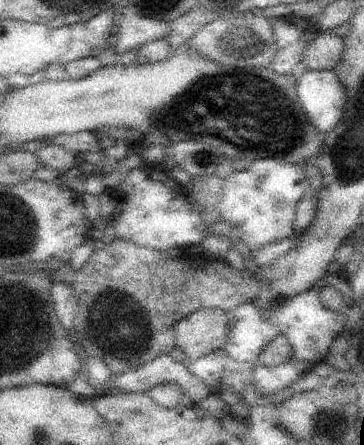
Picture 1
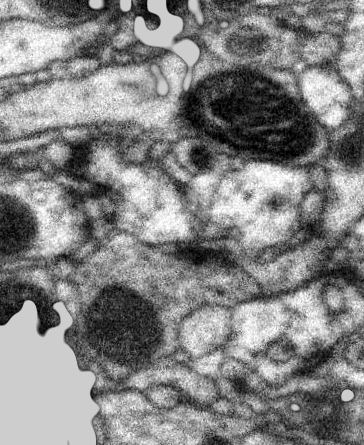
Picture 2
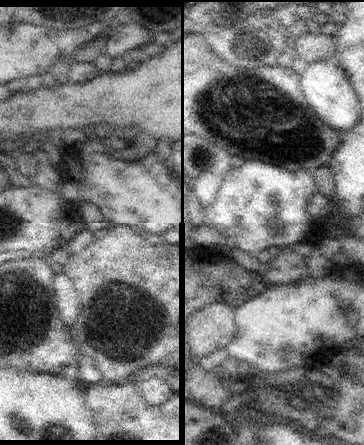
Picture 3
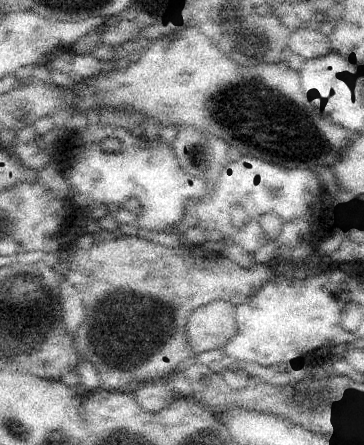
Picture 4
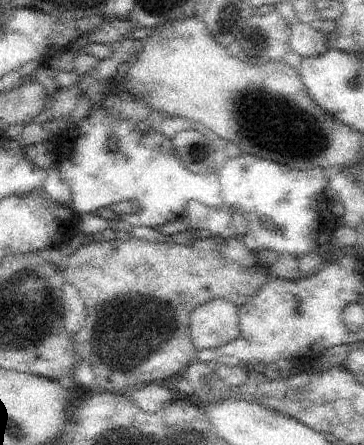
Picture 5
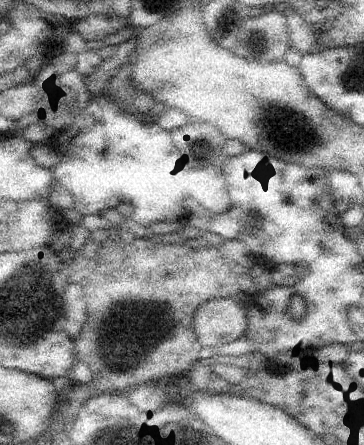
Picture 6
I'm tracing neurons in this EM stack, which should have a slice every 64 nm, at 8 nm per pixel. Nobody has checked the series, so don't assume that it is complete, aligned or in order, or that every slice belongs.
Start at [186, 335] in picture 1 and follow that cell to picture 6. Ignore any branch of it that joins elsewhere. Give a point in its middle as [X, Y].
[222, 321]

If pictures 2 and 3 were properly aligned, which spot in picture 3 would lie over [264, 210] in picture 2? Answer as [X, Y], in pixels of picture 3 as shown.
[265, 212]

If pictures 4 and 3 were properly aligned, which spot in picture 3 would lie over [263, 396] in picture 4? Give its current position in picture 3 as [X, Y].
[265, 396]

